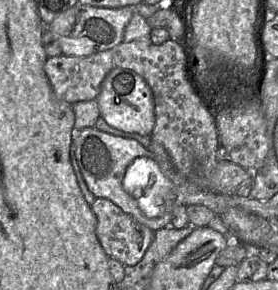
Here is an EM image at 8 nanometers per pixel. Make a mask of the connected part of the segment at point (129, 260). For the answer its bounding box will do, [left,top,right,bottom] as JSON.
[90,198,155,266]

